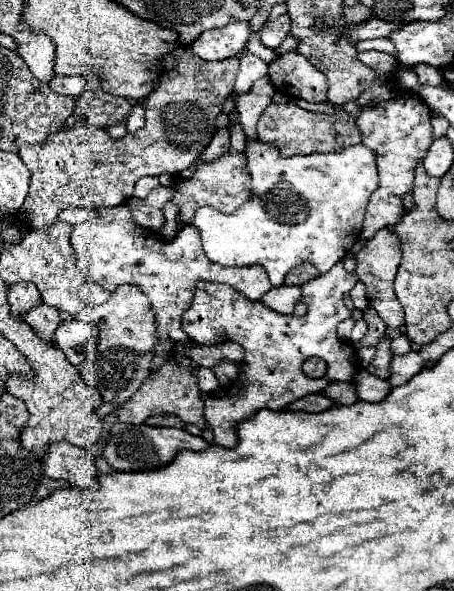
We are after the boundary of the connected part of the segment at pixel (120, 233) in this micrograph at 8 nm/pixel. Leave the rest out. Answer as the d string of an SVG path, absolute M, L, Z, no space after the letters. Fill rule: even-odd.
M117 205L113 209L95 209L97 217L75 225L71 233L71 245L77 253L77 265L101 287L107 291L117 289L121 283L133 283L141 287L147 295L151 309L155 313L157 323L157 343L153 345L153 361L151 371L139 391L121 405L125 415L117 419L123 423L141 425L147 417L159 413L173 413L179 415L185 423L195 423L197 427L205 429L207 421L203 417L203 399L197 387L197 371L201 365L185 355L189 347L193 347L193 339L183 331L181 319L183 313L191 307L195 289L199 281L209 283L225 283L239 291L249 301L259 301L271 289L271 283L261 265L249 267L221 267L207 259L197 227L185 225L175 239L161 241L157 233L145 231L145 227L137 227L133 217L129 215L129 205ZM125 269L139 269L135 279L131 279L131 271Z

